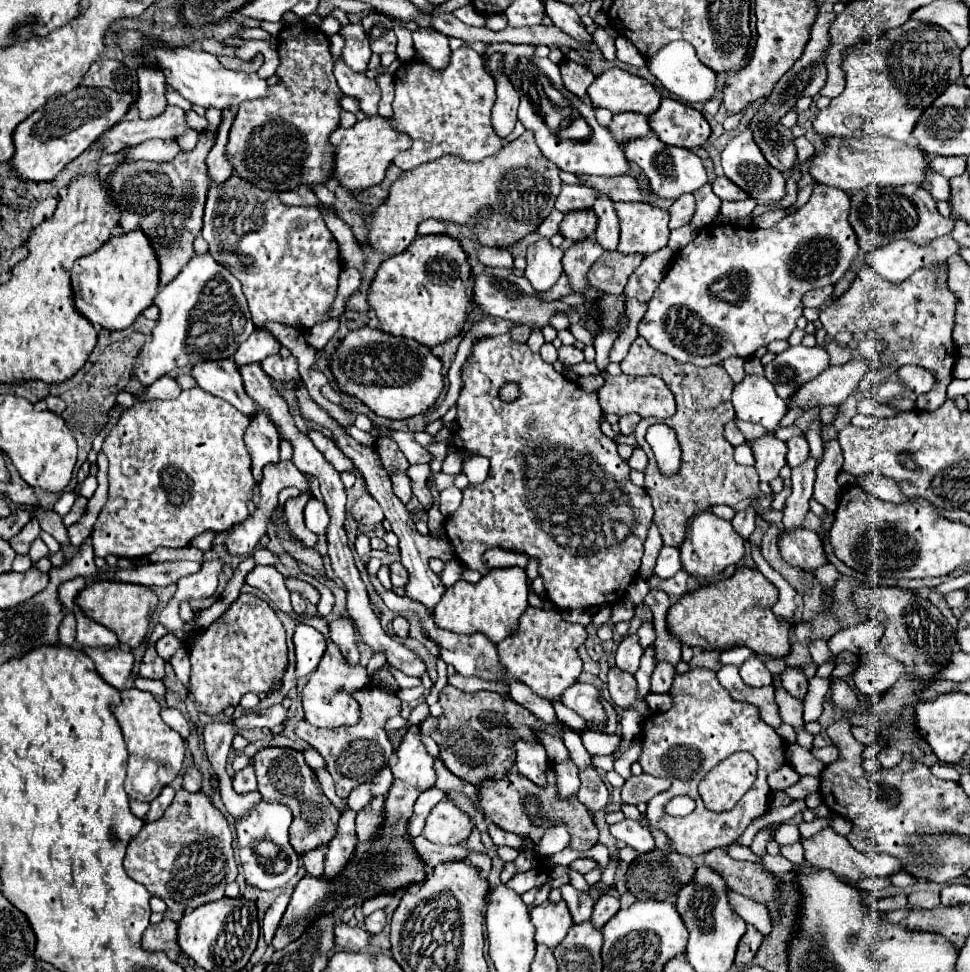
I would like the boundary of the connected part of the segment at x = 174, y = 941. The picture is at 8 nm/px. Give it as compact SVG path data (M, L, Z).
M164 918L160 924L150 924L142 936L142 948L148 952L164 952L164 950L176 950L180 954L178 946L178 924L170 918Z

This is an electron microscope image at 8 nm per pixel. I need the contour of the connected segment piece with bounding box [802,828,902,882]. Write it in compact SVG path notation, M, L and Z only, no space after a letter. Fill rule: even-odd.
M824 828L822 832L818 832L816 836L812 838L802 838L802 844L804 844L804 850L806 850L806 862L810 862L810 866L814 868L828 868L828 870L834 870L836 874L848 878L848 880L864 880L864 878L870 878L870 876L882 876L882 878L888 878L896 872L902 870L902 862L890 854L868 854L868 852L858 852L852 848L852 844L836 834L832 828Z

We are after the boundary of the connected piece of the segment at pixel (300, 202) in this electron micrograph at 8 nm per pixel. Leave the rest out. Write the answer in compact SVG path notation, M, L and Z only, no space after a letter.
M298 186L296 190L292 190L292 194L282 194L280 200L286 204L294 204L294 206L314 206L322 210L322 202L314 194L314 190L308 190L308 186Z

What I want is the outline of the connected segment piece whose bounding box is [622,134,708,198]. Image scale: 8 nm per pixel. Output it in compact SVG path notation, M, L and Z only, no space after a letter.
M656 134L654 136L644 136L644 138L632 138L622 144L624 154L630 162L638 164L644 174L650 180L652 190L660 198L678 198L686 192L698 190L702 184L706 184L706 170L702 166L702 160L688 148L678 148L678 146L666 146Z

